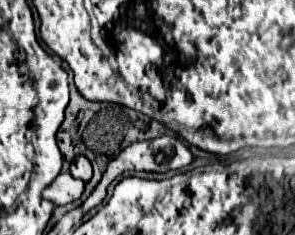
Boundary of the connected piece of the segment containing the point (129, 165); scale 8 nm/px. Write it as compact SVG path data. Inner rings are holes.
M159 136L159 138L153 138L153 140L143 140L143 142L135 142L131 144L129 148L121 150L119 156L115 160L109 162L105 174L103 174L103 180L97 184L97 188L91 192L91 196L79 206L81 212L85 214L87 210L99 206L107 194L107 186L117 178L121 176L123 172L169 172L169 170L181 170L185 166L189 166L193 160L189 148L179 140L179 138L173 138L173 136Z

